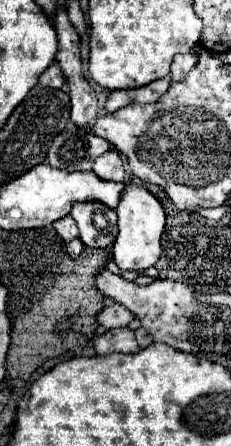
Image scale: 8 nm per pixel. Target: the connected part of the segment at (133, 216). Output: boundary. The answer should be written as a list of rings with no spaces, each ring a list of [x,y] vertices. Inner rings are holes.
[[[131,184],[123,192],[123,198],[117,206],[117,216],[119,216],[119,222],[117,222],[119,234],[115,238],[111,254],[119,270],[141,272],[155,266],[155,262],[161,256],[161,234],[165,228],[165,212],[163,212],[161,202],[145,188]]]

